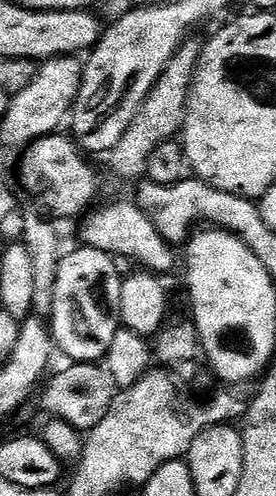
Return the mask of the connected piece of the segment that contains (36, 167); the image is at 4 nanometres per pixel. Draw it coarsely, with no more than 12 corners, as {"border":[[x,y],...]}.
{"border":[[68,135],[39,138],[20,187],[57,222],[97,196],[90,157]]}

